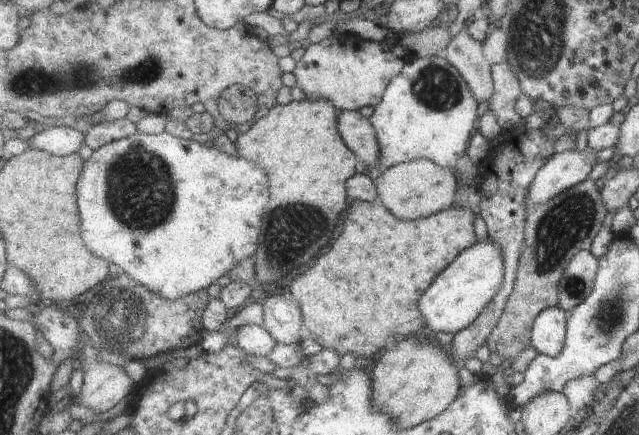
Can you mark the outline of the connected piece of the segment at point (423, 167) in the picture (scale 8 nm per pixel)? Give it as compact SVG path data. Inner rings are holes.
M429 159L398 164L382 170L375 179L379 193L378 202L385 204L397 218L419 220L449 209L455 202L457 178L448 169Z

